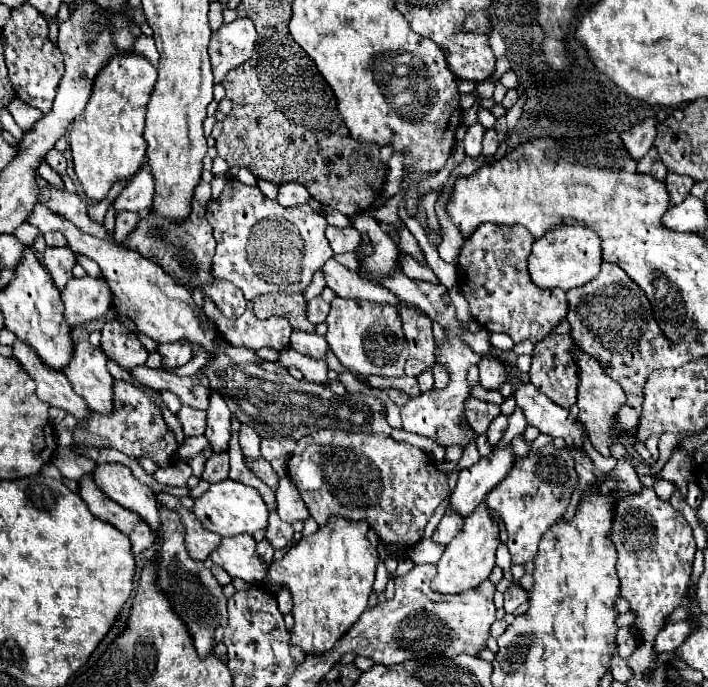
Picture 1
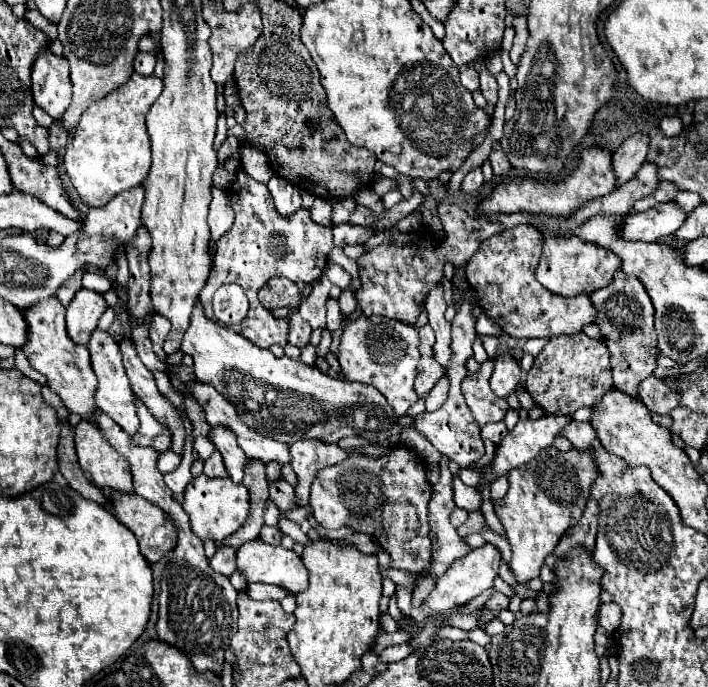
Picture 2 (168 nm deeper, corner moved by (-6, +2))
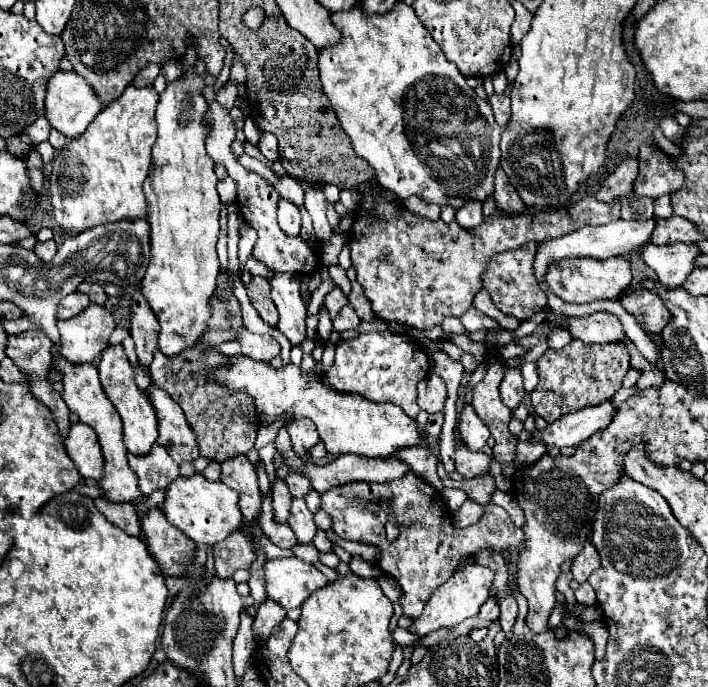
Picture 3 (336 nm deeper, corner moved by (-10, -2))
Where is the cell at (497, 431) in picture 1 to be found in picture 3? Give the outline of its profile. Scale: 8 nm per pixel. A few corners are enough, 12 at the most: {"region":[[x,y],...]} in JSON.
{"region":[[462,403],[460,433],[472,451],[490,439],[470,403]]}

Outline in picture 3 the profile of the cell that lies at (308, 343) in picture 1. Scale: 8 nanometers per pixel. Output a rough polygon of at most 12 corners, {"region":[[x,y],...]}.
{"region":[[276,273],[270,285],[278,331],[292,345],[306,341],[300,277]]}

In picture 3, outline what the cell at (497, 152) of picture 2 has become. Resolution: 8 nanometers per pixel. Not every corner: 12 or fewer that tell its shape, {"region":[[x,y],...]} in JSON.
{"region":[[500,167],[496,171],[494,199],[498,209],[524,209],[524,203],[506,179]]}

